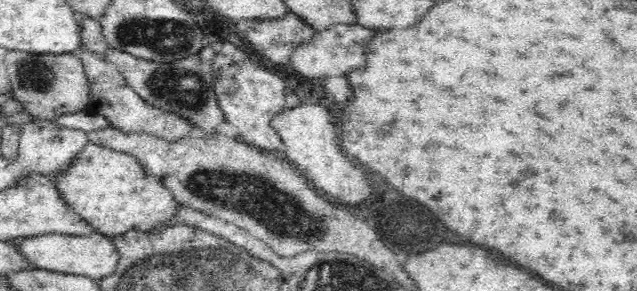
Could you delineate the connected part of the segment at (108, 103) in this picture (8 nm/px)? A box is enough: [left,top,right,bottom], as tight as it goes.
[79,51,197,142]

